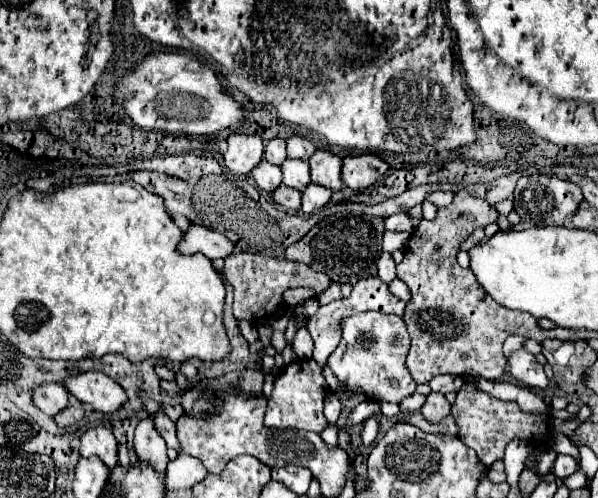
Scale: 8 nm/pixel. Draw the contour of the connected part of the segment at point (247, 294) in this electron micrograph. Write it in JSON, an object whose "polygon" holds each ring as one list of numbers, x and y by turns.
{"polygon":[[236,251,224,259,224,279,234,287,234,317,246,319,246,321,260,321,272,313,284,303,282,293,290,287,312,287,316,293,324,291,330,283,330,279,324,273,312,271,304,263,294,263,288,259,272,259,258,253,244,253]]}

